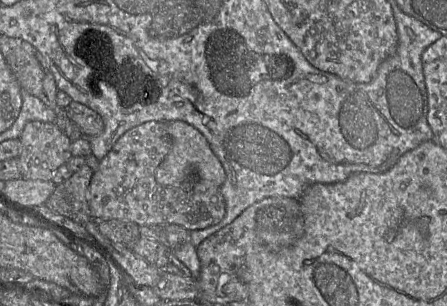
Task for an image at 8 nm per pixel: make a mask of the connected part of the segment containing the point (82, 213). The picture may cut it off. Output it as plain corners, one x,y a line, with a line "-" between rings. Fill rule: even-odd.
92,153
84,158
83,167
65,182
56,185
45,203
45,206
53,213
82,225
92,219
87,201
87,190
99,166
99,160

